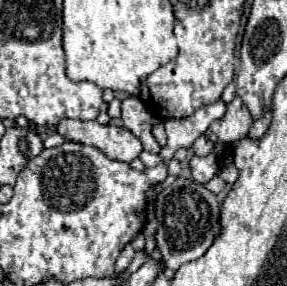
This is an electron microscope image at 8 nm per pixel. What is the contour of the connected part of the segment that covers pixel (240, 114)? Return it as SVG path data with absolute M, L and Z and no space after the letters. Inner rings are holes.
M235 97L227 105L225 115L221 119L213 121L209 129L219 137L219 141L231 145L247 135L251 123L253 123L253 119L249 115L249 109L243 105L243 101L239 97Z

